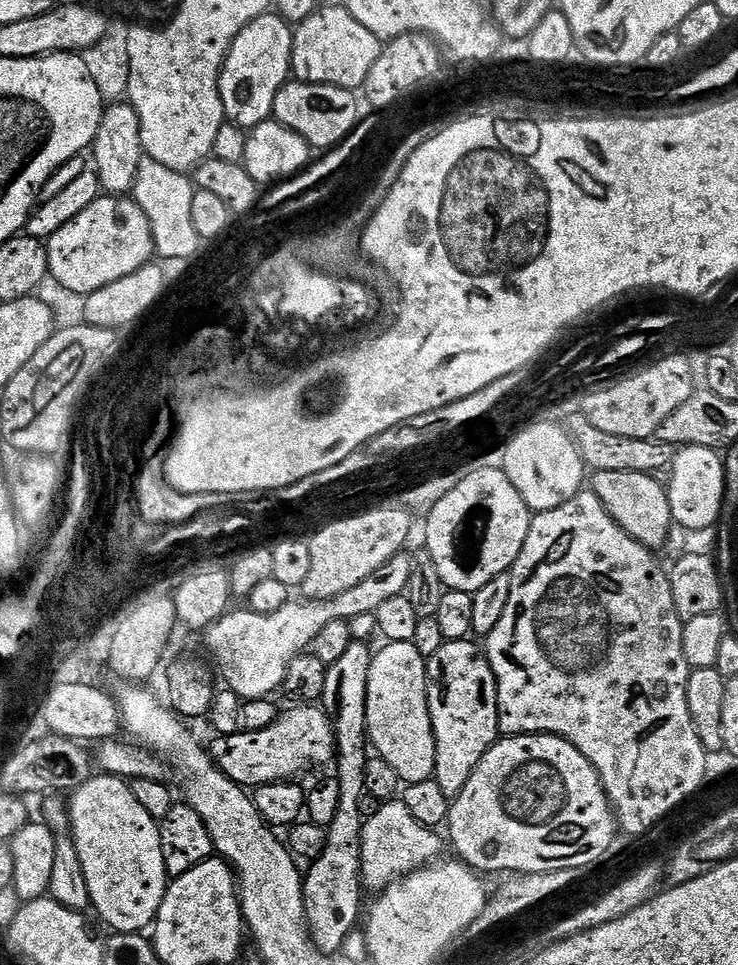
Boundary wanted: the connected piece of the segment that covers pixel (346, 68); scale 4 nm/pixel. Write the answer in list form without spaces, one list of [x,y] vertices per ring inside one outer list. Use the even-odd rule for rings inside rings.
[[[325,6],[295,25],[291,75],[304,84],[360,90],[374,62],[378,62],[381,49],[382,41],[370,34],[370,30],[366,30],[366,26],[362,26],[362,22],[358,22],[358,18],[354,18],[347,7]]]

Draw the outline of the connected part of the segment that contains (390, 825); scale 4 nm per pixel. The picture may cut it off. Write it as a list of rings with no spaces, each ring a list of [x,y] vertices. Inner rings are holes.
[[[403,799],[385,801],[374,816],[365,819],[362,827],[363,887],[376,894],[397,880],[433,863],[442,850],[443,837],[437,831],[422,826],[407,809]]]

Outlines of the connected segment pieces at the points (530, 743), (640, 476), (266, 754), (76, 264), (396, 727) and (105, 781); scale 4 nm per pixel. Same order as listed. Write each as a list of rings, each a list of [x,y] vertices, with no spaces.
[[[537,734],[534,736],[510,736],[497,740],[495,746],[484,755],[482,762],[478,762],[474,774],[470,774],[470,782],[466,782],[462,794],[458,794],[451,801],[446,831],[448,831],[448,834],[446,833],[447,839],[452,839],[452,844],[456,847],[457,853],[455,852],[455,855],[469,868],[474,868],[481,874],[489,874],[488,872],[523,874],[554,872],[570,870],[571,868],[586,870],[591,864],[601,863],[610,844],[618,835],[618,825],[612,803],[608,800],[606,790],[600,781],[600,775],[596,773],[589,760],[573,744],[566,742],[560,736]]]
[[[597,472],[591,477],[590,488],[624,530],[647,548],[660,550],[668,540],[668,531],[674,528],[674,521],[665,485],[656,479],[646,472]]]
[[[316,704],[292,706],[289,712],[281,711],[266,730],[238,731],[229,736],[216,736],[210,744],[212,761],[235,784],[252,790],[262,784],[288,782],[299,772],[330,765],[337,759],[336,736],[332,722],[323,707]]]
[[[120,194],[101,195],[46,243],[51,279],[56,279],[77,298],[89,296],[94,290],[102,290],[102,286],[110,286],[110,282],[118,282],[118,278],[134,274],[153,259],[156,250],[146,214],[142,214],[135,200]]]
[[[385,643],[381,652],[377,651],[372,657],[372,665],[370,666],[368,693],[366,694],[366,722],[368,723],[367,739],[370,741],[371,747],[374,749],[375,755],[380,756],[386,762],[390,762],[390,766],[394,766],[394,774],[398,774],[398,778],[405,785],[414,782],[422,782],[423,780],[433,779],[432,771],[436,765],[436,743],[434,742],[434,730],[430,722],[430,710],[428,709],[428,666],[426,657],[418,654],[418,648],[410,643]]]
[[[93,775],[71,796],[70,835],[82,862],[86,886],[92,899],[91,907],[100,911],[101,918],[112,930],[143,933],[161,915],[160,908],[165,907],[164,895],[170,883],[166,862],[162,858],[159,823],[150,818],[150,814],[146,814],[144,807],[138,803],[138,798],[134,798],[129,781],[121,780],[119,776]]]

